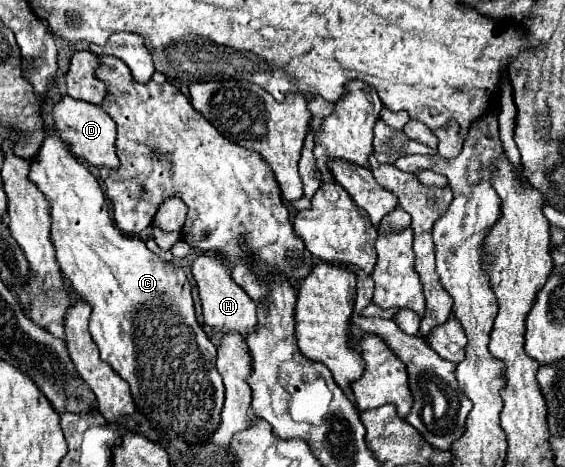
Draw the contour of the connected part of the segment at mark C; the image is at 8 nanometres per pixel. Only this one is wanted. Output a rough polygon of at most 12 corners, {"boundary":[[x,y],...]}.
{"boundary":[[58,130],[32,158],[62,274],[134,422],[204,442],[216,346]]}

